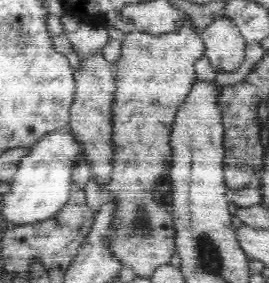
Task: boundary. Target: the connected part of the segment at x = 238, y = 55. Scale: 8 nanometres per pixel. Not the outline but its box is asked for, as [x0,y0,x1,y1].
[201,17,247,72]

